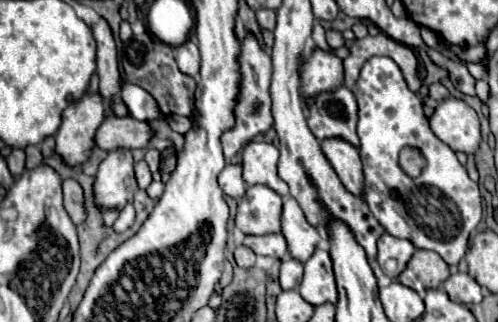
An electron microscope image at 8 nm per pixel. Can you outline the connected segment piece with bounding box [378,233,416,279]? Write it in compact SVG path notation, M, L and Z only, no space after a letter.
M384 233L380 239L378 239L378 263L384 265L388 259L396 259L396 271L392 273L392 277L396 279L406 263L410 261L410 257L414 255L416 247L408 241L408 239L398 239L398 237L392 237L388 233Z

